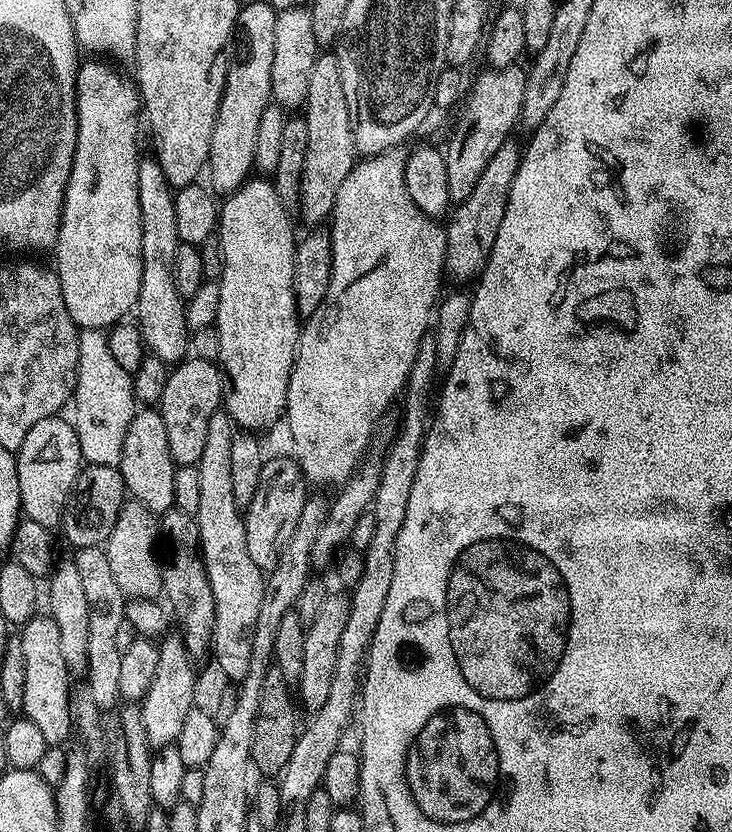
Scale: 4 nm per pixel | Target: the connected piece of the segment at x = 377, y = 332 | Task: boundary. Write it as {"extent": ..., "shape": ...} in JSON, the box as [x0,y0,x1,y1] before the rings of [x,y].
{"extent":[286,147,448,488],"shape":[[[403,147],[391,148],[385,152],[378,153],[377,156],[369,156],[367,158],[361,159],[352,169],[350,174],[346,174],[346,182],[342,182],[342,187],[338,189],[338,198],[334,202],[334,210],[330,217],[330,235],[332,237],[332,269],[330,270],[330,290],[326,290],[326,298],[322,302],[322,306],[318,306],[318,310],[314,310],[314,314],[307,317],[303,321],[300,330],[300,341],[296,343],[296,357],[292,363],[292,373],[290,374],[290,382],[288,383],[288,403],[286,405],[286,421],[288,420],[288,432],[292,435],[292,448],[291,451],[294,453],[294,459],[300,463],[300,469],[304,472],[304,479],[308,481],[309,485],[316,486],[316,484],[321,484],[322,487],[328,488],[333,484],[333,486],[339,486],[351,476],[353,476],[360,467],[361,460],[365,459],[366,453],[364,452],[368,448],[368,443],[372,440],[372,435],[376,432],[376,423],[384,416],[384,411],[391,406],[392,403],[397,403],[398,397],[403,393],[407,383],[408,375],[410,374],[410,366],[414,366],[414,354],[418,354],[418,346],[422,342],[422,338],[426,335],[430,328],[430,321],[434,316],[434,309],[438,304],[438,297],[441,295],[440,292],[440,276],[445,275],[444,270],[444,255],[446,254],[446,246],[448,245],[448,234],[445,225],[441,223],[439,219],[422,214],[418,210],[418,206],[414,206],[414,201],[410,198],[410,190],[406,190],[406,158],[408,157],[408,152],[405,151]]]}

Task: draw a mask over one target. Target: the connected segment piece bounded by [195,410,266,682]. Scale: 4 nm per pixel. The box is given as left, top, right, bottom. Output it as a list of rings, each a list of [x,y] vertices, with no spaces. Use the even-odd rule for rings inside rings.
[[[221,410],[210,418],[202,458],[196,463],[200,475],[200,500],[196,511],[196,525],[200,535],[200,559],[204,561],[206,578],[214,594],[214,630],[210,656],[216,659],[220,672],[228,682],[243,682],[250,670],[250,654],[254,650],[254,630],[262,606],[265,569],[254,566],[250,550],[246,550],[246,530],[242,506],[234,498],[230,450],[237,425],[227,412]]]

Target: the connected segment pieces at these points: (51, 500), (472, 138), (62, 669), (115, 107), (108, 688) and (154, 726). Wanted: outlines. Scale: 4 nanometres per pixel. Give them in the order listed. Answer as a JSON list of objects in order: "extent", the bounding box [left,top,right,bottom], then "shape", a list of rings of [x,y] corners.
[{"extent":[15,414,84,530],"shape":[[[57,414],[42,418],[42,422],[34,422],[19,452],[15,453],[23,515],[53,530],[61,527],[64,507],[84,464],[84,455],[78,446],[78,434],[73,421],[63,420],[62,417],[63,415]]]},{"extent":[444,66,527,202],"shape":[[[488,66],[484,70],[485,72],[477,74],[473,84],[471,81],[470,91],[459,109],[461,112],[456,120],[456,129],[453,130],[448,148],[444,152],[446,182],[450,186],[450,198],[453,202],[470,198],[482,170],[486,170],[490,158],[494,158],[498,146],[502,146],[502,142],[506,142],[513,135],[512,127],[517,127],[522,110],[522,93],[526,91],[527,71],[520,66]]]},{"extent":[18,614,74,746],"shape":[[[37,614],[19,629],[18,639],[22,642],[22,655],[26,657],[28,685],[22,694],[23,719],[34,722],[42,738],[50,746],[60,746],[74,732],[74,712],[68,709],[68,679],[70,673],[62,659],[62,638],[58,634],[58,622],[51,614]]]},{"extent":[54,59,142,330],"shape":[[[88,59],[76,69],[78,134],[54,249],[54,271],[60,277],[70,318],[81,329],[104,330],[123,321],[127,317],[124,315],[135,309],[142,282],[142,214],[138,210],[138,162],[142,151],[136,145],[140,124],[142,128],[142,101],[131,75],[123,76],[116,69],[119,67],[107,59]]]},{"extent":[74,547,126,710],"shape":[[[103,547],[81,548],[75,553],[74,559],[78,566],[78,575],[82,582],[82,590],[86,594],[86,606],[90,610],[90,643],[86,646],[88,654],[87,699],[101,710],[115,709],[120,700],[118,681],[122,666],[122,650],[118,646],[118,629],[124,621],[124,605],[126,598],[114,573],[110,571],[110,562],[106,558]]]},{"extent":[138,634,197,749],"shape":[[[168,634],[159,641],[158,667],[154,669],[154,682],[146,690],[144,699],[138,707],[142,714],[142,723],[146,726],[146,738],[153,749],[175,745],[178,734],[186,719],[186,714],[197,703],[196,668],[194,657],[188,653],[188,645],[183,635]]]}]

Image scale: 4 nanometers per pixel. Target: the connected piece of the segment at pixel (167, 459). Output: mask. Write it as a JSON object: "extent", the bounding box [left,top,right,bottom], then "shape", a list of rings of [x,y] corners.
{"extent":[118,407,178,514],"shape":[[[141,407],[132,415],[126,438],[122,442],[122,458],[118,467],[125,493],[131,499],[142,502],[146,510],[163,514],[174,507],[174,474],[178,466],[172,460],[170,441],[166,439],[166,426],[155,407]]]}

